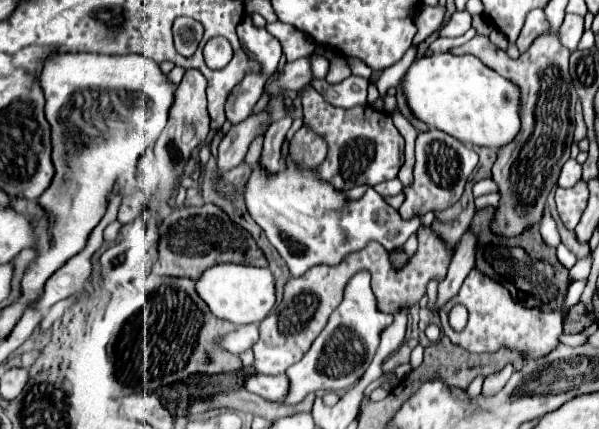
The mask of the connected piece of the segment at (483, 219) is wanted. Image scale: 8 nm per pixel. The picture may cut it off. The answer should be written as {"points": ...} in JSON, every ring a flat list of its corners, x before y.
{"points":[[488,206,478,210,470,222,470,232,476,234,476,264,474,268,488,278,500,282,514,300,526,308,538,308,544,312,556,310,564,300,564,282,568,280,568,270,558,262,556,250,542,242,538,226,526,230,518,238,500,238,490,232,490,220,494,208]]}

